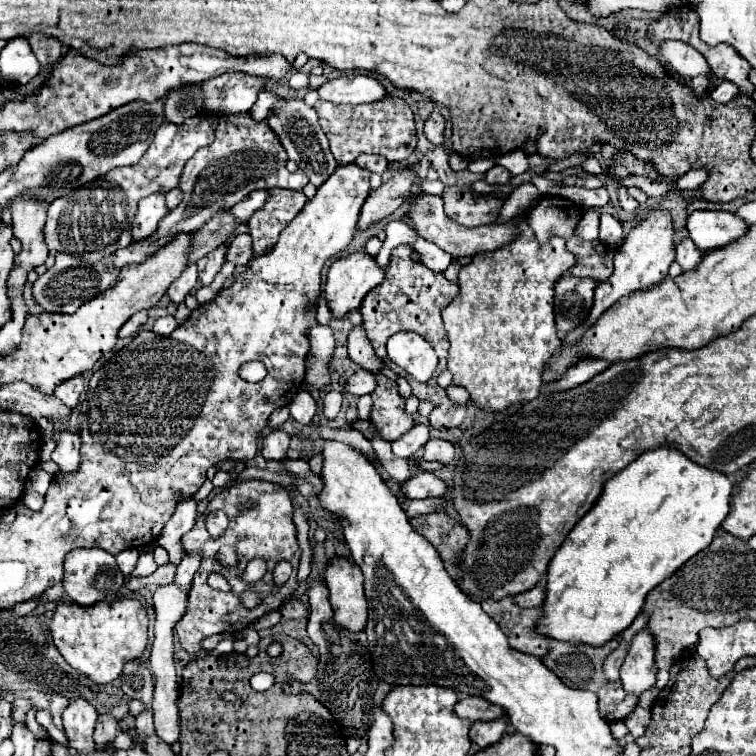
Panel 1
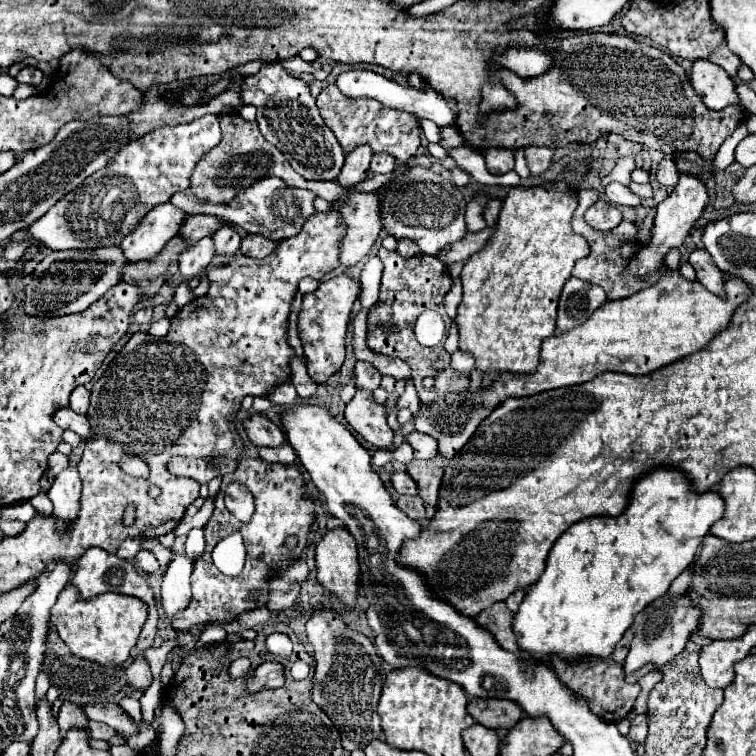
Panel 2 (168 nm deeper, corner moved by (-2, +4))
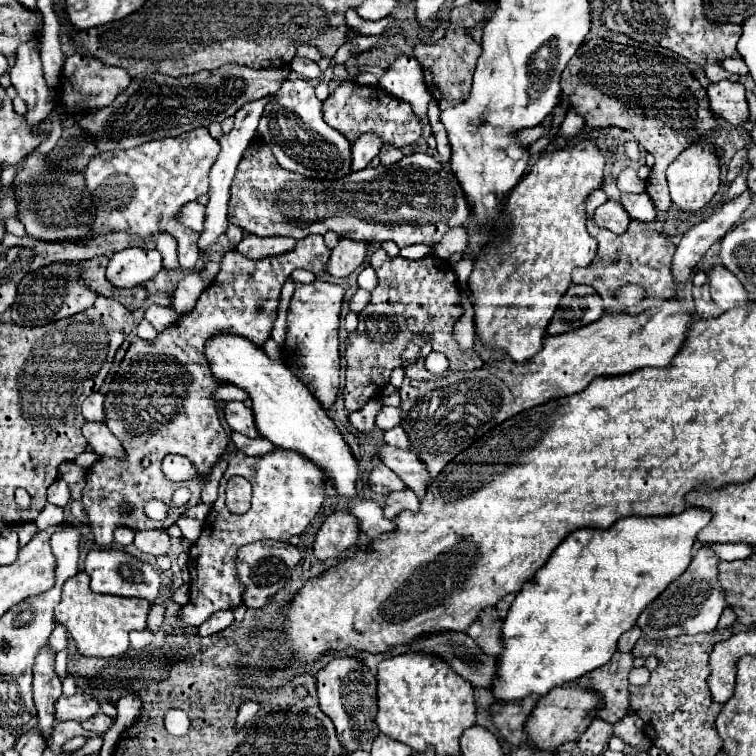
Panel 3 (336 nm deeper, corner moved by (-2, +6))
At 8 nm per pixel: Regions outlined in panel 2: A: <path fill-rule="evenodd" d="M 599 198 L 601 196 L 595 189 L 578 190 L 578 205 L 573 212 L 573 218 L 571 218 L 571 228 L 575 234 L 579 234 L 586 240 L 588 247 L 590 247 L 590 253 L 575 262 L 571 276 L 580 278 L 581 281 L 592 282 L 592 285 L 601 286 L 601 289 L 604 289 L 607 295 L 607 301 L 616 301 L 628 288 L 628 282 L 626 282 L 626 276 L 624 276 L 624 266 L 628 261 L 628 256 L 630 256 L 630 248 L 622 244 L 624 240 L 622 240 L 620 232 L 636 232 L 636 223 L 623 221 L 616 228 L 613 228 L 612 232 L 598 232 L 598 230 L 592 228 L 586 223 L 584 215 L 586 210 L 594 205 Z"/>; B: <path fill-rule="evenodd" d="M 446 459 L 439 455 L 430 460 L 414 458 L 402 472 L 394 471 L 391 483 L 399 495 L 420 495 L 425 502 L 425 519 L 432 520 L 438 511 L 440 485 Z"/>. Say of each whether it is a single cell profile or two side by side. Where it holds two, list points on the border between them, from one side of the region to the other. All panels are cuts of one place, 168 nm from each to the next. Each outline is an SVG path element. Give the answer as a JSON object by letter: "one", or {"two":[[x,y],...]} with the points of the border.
{"A":"one","B":{"two":[[404,471],[412,478],[419,494]]}}

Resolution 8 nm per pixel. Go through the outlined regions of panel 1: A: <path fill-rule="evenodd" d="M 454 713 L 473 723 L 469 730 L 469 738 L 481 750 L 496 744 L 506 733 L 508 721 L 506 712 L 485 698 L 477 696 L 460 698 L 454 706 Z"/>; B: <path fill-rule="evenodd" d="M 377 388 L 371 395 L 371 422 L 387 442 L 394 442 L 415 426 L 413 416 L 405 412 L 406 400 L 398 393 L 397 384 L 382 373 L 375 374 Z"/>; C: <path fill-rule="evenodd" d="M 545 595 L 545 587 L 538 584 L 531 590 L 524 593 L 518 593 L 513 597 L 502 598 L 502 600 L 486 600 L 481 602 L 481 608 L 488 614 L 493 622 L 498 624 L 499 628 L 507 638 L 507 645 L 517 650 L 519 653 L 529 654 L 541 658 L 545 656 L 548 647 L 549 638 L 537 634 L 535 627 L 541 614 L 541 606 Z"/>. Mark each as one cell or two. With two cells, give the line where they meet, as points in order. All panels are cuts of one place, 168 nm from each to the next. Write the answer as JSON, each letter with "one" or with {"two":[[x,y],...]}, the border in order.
{"A":{"two":[[505,715],[489,721],[478,720],[473,723]]},"B":"one","C":{"two":[[512,597],[511,599],[518,606],[540,608]]}}

